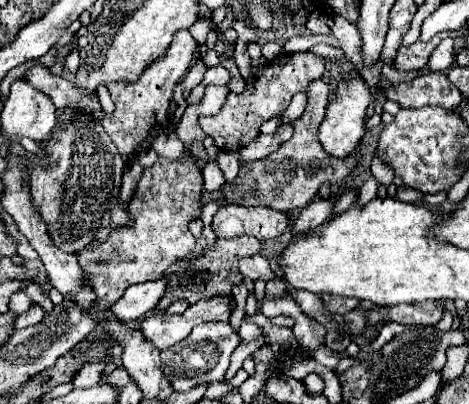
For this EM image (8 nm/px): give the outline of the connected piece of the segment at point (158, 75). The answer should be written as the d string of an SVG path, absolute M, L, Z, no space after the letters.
M180 30L180 32L176 32L164 60L156 60L156 64L152 64L152 68L146 68L136 84L122 84L122 86L108 84L116 110L112 116L102 120L102 126L104 126L106 134L110 136L110 140L116 144L118 154L122 156L124 162L132 160L142 150L150 148L154 138L170 126L168 108L170 108L172 92L174 92L174 86L178 84L178 80L188 72L196 46L198 44L190 36L190 32Z

